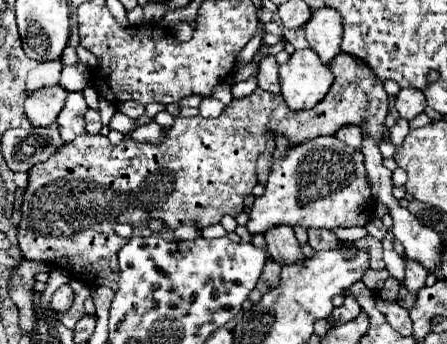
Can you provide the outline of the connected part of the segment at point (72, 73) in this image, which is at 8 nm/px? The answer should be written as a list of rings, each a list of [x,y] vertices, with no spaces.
[[[74,64],[74,66],[64,66],[62,68],[62,76],[60,76],[60,86],[66,92],[82,92],[86,88],[90,80],[88,70],[82,64]]]

